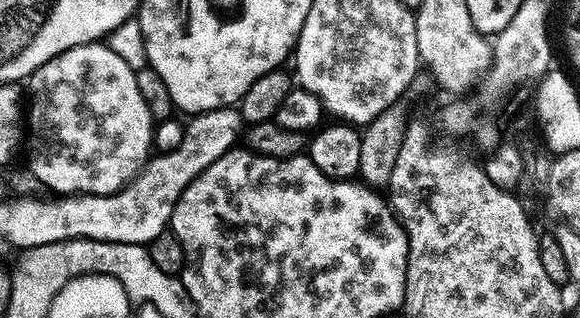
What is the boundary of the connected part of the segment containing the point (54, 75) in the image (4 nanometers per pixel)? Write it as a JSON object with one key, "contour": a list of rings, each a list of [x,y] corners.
{"contour":[[[96,42],[73,46],[73,50],[65,50],[57,54],[57,58],[49,58],[49,62],[45,62],[45,66],[38,68],[26,81],[25,88],[31,91],[31,104],[29,100],[29,107],[25,112],[25,152],[27,148],[25,167],[33,174],[33,178],[38,178],[43,183],[48,193],[59,196],[113,195],[126,187],[146,167],[147,161],[153,156],[157,121],[149,114],[149,106],[145,106],[145,98],[141,98],[135,73],[136,69],[130,68],[123,59],[117,58],[117,54],[113,54],[113,50],[107,47],[106,43]]]}

